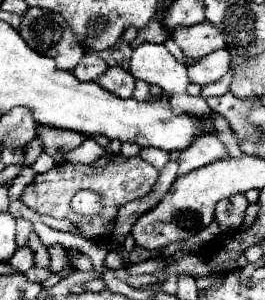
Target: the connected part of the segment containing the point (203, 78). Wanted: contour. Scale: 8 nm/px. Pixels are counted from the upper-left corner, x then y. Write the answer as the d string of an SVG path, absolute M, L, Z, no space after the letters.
M223 48L220 51L210 53L208 57L202 57L198 63L188 67L188 77L192 83L198 85L208 85L218 81L230 67L230 55L228 49Z

